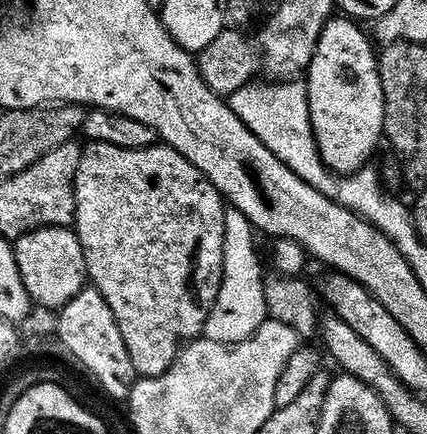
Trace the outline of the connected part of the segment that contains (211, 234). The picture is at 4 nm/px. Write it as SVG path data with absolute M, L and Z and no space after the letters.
M108 143L87 144L82 150L80 171L74 173L74 190L78 206L73 228L84 247L89 280L92 282L93 288L97 289L98 294L108 303L108 307L112 307L112 315L118 320L120 335L124 335L128 355L132 355L135 374L139 378L164 375L174 367L174 360L178 358L180 346L201 338L205 334L206 320L220 295L224 275L224 223L226 222L227 202L217 187L191 161L186 161L184 155L180 155L165 143L159 143L151 149L141 149L140 151L128 151L120 147L112 147Z

